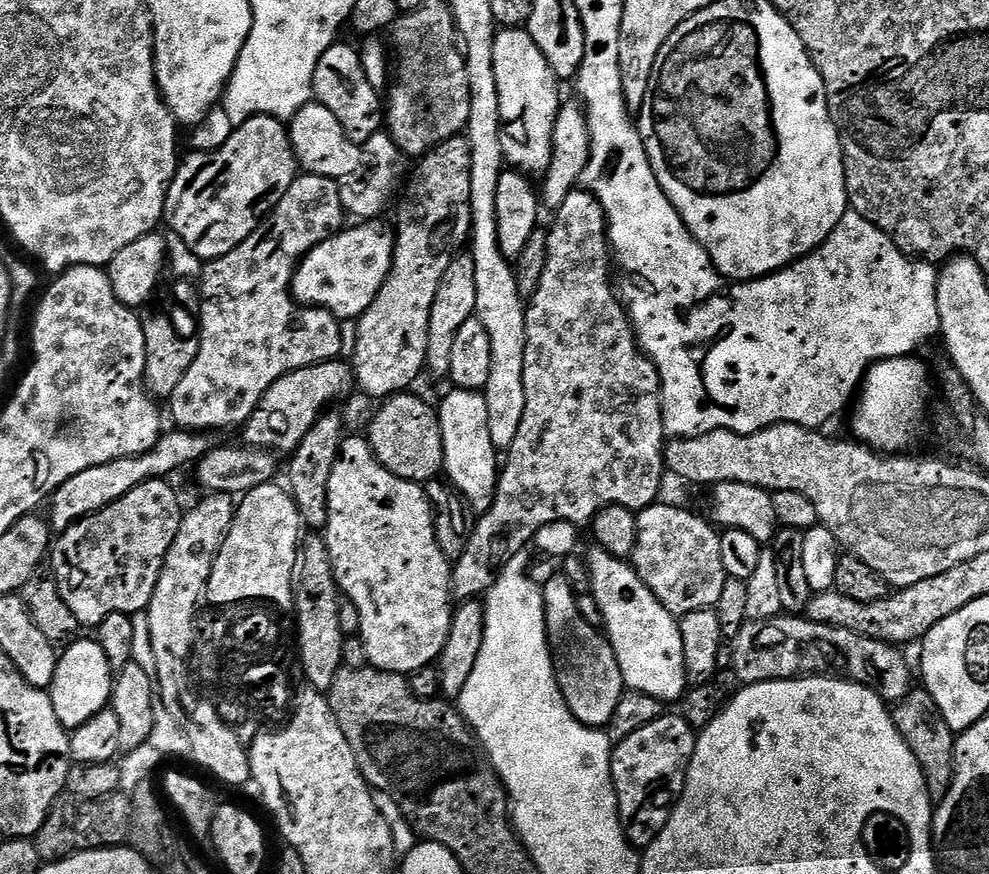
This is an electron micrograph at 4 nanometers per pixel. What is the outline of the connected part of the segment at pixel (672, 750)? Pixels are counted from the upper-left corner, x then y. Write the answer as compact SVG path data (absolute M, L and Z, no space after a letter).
M665 714L654 722L634 730L626 739L619 741L612 750L612 788L614 789L614 807L620 817L620 826L629 845L637 850L649 848L666 826L669 811L677 799L684 774L688 771L688 762L696 749L697 733L679 714Z

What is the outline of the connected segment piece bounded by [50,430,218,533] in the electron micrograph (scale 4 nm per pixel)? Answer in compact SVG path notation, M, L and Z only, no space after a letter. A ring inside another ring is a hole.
M165 431L161 435L160 441L142 454L102 462L102 466L90 466L86 470L82 470L82 474L74 474L66 482L62 482L62 486L58 486L50 497L50 505L52 504L51 527L57 533L62 533L77 520L93 516L98 510L118 502L118 498L130 494L130 490L134 490L134 486L147 480L163 480L171 477L171 472L176 472L179 468L186 467L187 464L195 465L218 444L218 440L214 438L215 435L207 432L171 431Z

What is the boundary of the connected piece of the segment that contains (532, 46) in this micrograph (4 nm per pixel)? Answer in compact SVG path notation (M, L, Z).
M512 26L507 30L497 31L493 36L493 72L497 82L498 114L500 115L501 152L505 161L513 169L525 174L542 174L547 171L552 160L552 133L556 118L562 112L560 107L560 88L558 77L547 64L544 55L536 49L536 43L519 27Z

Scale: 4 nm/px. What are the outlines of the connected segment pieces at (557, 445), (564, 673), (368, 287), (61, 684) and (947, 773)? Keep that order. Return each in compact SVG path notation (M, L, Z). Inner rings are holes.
M574 190L562 202L560 208L555 209L552 220L552 225L548 228L548 236L544 240L544 250L542 253L542 261L544 260L544 269L540 272L540 281L536 284L536 289L532 292L532 297L526 300L526 307L524 309L525 316L525 356L524 369L522 370L522 386L525 390L525 409L522 412L521 424L518 426L518 432L514 436L513 444L506 450L505 458L502 460L502 467L498 472L498 479L496 482L496 492L492 495L492 504L489 506L487 512L479 517L480 521L475 521L474 527L468 533L468 542L464 546L464 553L455 557L452 564L452 594L457 601L472 602L477 598L483 597L489 588L496 585L496 578L500 569L507 566L510 558L514 558L520 552L525 551L533 543L536 536L536 529L542 527L546 523L554 522L568 522L577 526L584 526L584 523L595 521L596 515L601 512L603 508L627 508L629 510L639 510L641 508L648 508L650 505L657 503L660 492L660 479L666 476L666 469L664 466L664 449L666 447L666 433L664 431L664 416L660 410L660 376L656 373L656 367L653 366L652 361L647 356L638 351L638 341L634 335L634 329L626 315L625 309L622 307L617 295L614 293L614 288L608 285L608 264L610 268L610 248L606 243L606 217L603 210L600 208L600 203L597 202L595 195L587 190Z
M588 624L576 628L576 653L572 661L558 672L560 692L576 719L590 728L603 729L612 721L614 710L625 694L624 679L605 637Z
M360 222L357 228L345 227L328 240L324 240L314 250L304 255L292 275L291 294L301 306L324 308L337 320L355 321L374 302L382 282L392 269L392 245L394 236L391 231L383 232L375 228L375 223Z
M92 638L90 640L80 639L73 639L67 645L69 648L59 653L50 689L54 714L58 714L58 722L66 730L90 722L94 714L109 707L112 699L114 671L107 662L102 646Z
M913 687L904 700L891 709L892 721L896 723L898 734L910 746L914 758L920 764L926 777L928 796L933 802L943 800L952 785L952 753L954 751L954 734L941 718L936 703L923 687Z

